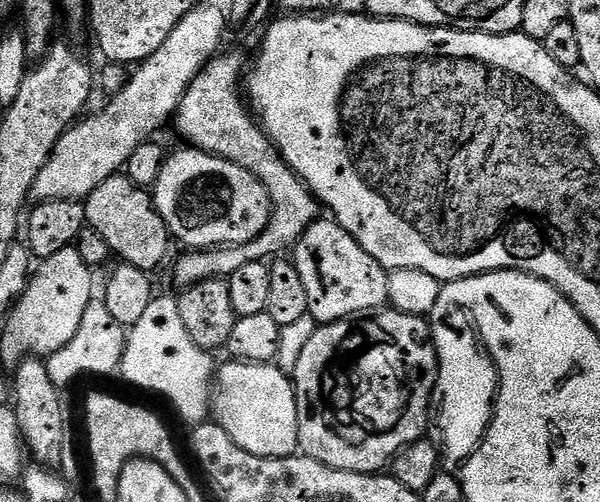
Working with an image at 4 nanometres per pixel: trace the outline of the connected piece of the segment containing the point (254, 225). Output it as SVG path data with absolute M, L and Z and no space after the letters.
M184 146L181 152L176 152L165 159L162 170L158 174L156 187L151 189L152 198L156 201L156 209L166 222L169 237L176 240L188 250L207 250L210 248L223 248L238 244L249 244L270 222L272 203L270 194L254 174L250 174L242 166L231 164L209 152L202 152L199 148Z

